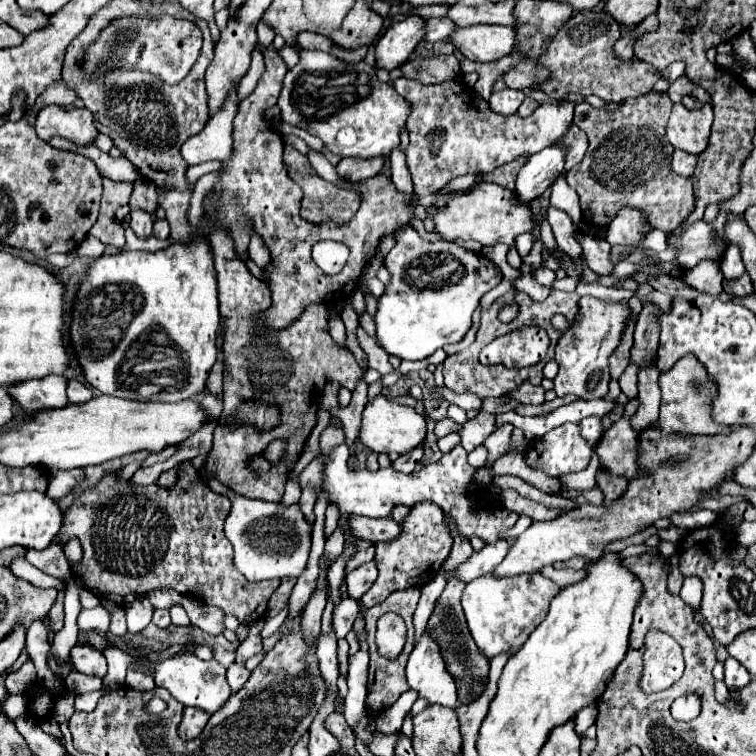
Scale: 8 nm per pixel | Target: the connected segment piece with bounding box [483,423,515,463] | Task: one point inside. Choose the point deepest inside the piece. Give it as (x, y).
(498, 443)

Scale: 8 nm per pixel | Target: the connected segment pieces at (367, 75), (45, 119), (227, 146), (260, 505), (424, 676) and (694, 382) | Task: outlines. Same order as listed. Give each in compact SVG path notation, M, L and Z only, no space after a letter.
M301 51L301 61L287 71L283 81L283 91L277 101L281 109L281 119L309 131L319 137L325 147L339 157L389 157L401 143L401 131L409 119L409 103L403 99L391 83L381 83L377 79L375 67L361 63L343 63L333 59L333 55L321 51Z
M59 105L43 107L37 115L35 129L43 141L49 141L51 137L63 137L79 147L91 145L99 135L93 123L93 113L89 109L67 111Z
M235 85L221 108L221 111L205 125L205 129L193 137L189 137L181 155L189 165L199 165L205 161L229 161L233 155L233 117L237 113L238 88Z
M209 475L207 485L216 493L227 495L233 503L225 519L225 535L235 549L235 567L247 581L265 581L265 579L283 579L299 577L309 559L311 551L311 523L301 513L299 503L283 505L269 501L255 501L219 483Z
M427 631L409 655L407 683L409 689L417 691L419 697L429 703L457 707L455 681L449 671L445 671L441 653L437 651L433 639L429 639Z
M695 355L681 357L669 371L659 377L661 387L661 415L659 425L665 433L681 431L687 435L717 435L731 433L733 427L717 423L713 419L713 399L717 397L717 383L709 377L705 365Z

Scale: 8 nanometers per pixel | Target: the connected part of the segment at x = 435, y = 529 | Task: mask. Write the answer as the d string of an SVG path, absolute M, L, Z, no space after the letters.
M415 503L411 507L409 517L403 521L403 531L393 543L377 543L375 545L375 559L379 577L373 583L373 587L361 597L363 607L373 607L381 603L385 597L389 597L393 591L405 589L405 587L423 587L427 585L443 567L445 559L451 553L453 537L449 533L449 521L445 519L445 513L435 503Z

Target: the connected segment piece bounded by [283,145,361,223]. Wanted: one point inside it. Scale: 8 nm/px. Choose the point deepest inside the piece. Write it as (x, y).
(322, 201)

